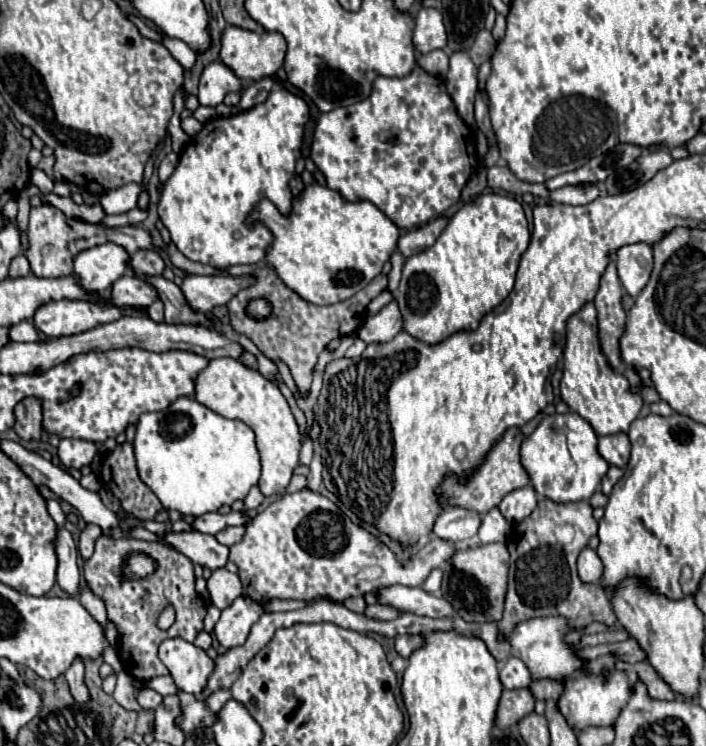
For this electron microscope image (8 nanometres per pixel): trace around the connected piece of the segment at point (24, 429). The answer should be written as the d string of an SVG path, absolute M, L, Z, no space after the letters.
M24 397L16 407L14 407L14 431L18 437L30 441L30 439L40 439L42 435L42 401L38 397Z

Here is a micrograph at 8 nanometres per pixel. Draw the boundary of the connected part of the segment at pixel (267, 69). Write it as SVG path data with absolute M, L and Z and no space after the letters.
M228 25L222 37L222 51L220 51L220 59L224 65L228 65L240 79L244 81L260 81L262 77L272 77L282 65L284 65L284 57L286 57L286 39L280 33L254 33L254 31L246 31L234 25Z

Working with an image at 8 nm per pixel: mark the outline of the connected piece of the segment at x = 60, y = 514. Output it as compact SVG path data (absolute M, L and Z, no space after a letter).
M50 499L50 501L48 501L48 513L50 513L50 517L56 521L56 525L64 527L66 515L64 515L64 511L62 511L62 507L60 507L60 503L58 503L56 499Z

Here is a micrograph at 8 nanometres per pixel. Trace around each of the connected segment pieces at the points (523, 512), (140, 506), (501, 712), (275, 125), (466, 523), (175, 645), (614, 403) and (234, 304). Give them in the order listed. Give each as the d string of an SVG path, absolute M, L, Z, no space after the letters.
M522 487L522 489L510 491L502 499L498 509L510 525L516 525L518 521L524 521L534 511L534 505L536 505L536 491L532 487Z
M128 441L118 443L116 449L104 457L98 475L102 485L114 493L128 515L150 521L162 511L158 497L138 477L132 445Z
M504 689L496 711L496 727L498 729L512 727L532 711L534 711L534 697L528 689L514 689L514 691Z
M278 89L272 91L264 103L252 107L250 111L232 117L216 117L204 123L202 131L182 151L180 163L170 179L164 183L164 191L158 203L158 215L170 231L172 243L182 255L192 261L212 265L216 269L228 269L242 263L254 265L264 259L266 247L272 243L272 233L260 223L246 225L246 217L260 199L270 199L284 215L290 211L292 193L288 181L294 175L294 165L300 155L306 121L306 101L286 89Z
M462 507L444 509L434 521L432 533L450 543L462 543L476 539L480 527L480 515Z
M180 637L166 639L160 645L158 657L170 669L176 687L186 693L200 695L210 673L214 673L214 661L206 655L206 651Z
M588 303L576 315L568 319L568 339L564 349L564 375L560 381L562 401L586 419L596 435L616 435L628 433L630 423L638 417L642 409L642 397L632 391L630 383L610 369L606 357L600 351L598 343L598 323L596 323L596 309Z
M258 265L252 273L254 273L256 283L250 285L250 295L252 297L266 297L272 303L272 317L268 317L264 321L248 319L248 315L244 313L246 303L248 303L248 289L242 289L242 293L236 293L226 305L228 315L230 315L230 327L236 333L246 335L268 359L286 363L290 367L290 371L292 371L292 377L294 377L300 393L310 391L314 365L318 363L318 355L324 351L324 347L332 339L342 339L342 337L348 337L352 333L356 333L366 321L368 303L374 297L378 297L378 293L382 293L386 289L386 283L388 283L386 275L378 275L378 277L374 277L374 281L370 285L366 285L366 289L362 289L354 297L350 297L350 299L346 299L342 303L336 303L336 305L318 307L318 305L312 305L312 303L300 299L296 293L292 293L276 277L272 267Z

